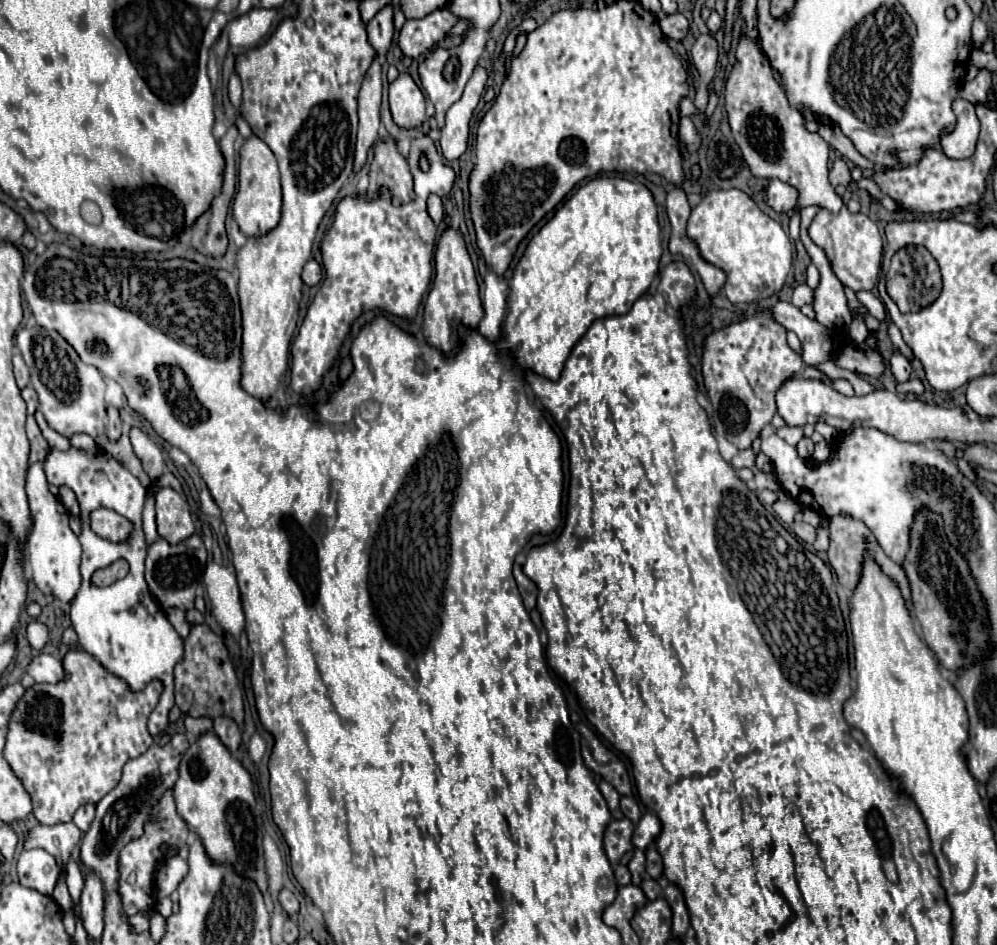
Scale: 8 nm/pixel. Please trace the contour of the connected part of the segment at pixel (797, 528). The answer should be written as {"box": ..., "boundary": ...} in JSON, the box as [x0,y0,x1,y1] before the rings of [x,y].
{"box":[791,522,815,544],"boundary":[[[793,522],[793,524],[791,524],[791,530],[793,530],[803,542],[813,544],[813,540],[815,540],[815,528],[813,528],[811,524],[807,524],[807,522]]]}

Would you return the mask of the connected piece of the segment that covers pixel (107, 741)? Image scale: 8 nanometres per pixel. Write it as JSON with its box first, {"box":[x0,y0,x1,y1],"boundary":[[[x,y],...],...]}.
{"box":[5,648,163,826],"boundary":[[[81,648],[67,652],[63,658],[63,668],[65,678],[61,682],[53,686],[33,684],[25,690],[25,696],[19,700],[11,716],[5,744],[5,758],[29,792],[33,800],[33,816],[43,826],[71,822],[79,806],[97,804],[117,786],[123,764],[143,754],[153,744],[153,738],[147,730],[147,718],[163,692],[163,684],[159,680],[153,680],[141,692],[133,692],[125,680],[105,670],[91,654]]]}

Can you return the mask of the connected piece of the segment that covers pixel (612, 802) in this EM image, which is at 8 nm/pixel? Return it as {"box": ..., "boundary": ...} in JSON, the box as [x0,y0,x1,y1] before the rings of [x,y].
{"box":[599,782,623,818],"boundary":[[[601,782],[599,784],[599,790],[603,792],[603,798],[607,800],[607,806],[611,810],[611,816],[613,818],[623,818],[623,812],[619,808],[619,792],[609,782]]]}

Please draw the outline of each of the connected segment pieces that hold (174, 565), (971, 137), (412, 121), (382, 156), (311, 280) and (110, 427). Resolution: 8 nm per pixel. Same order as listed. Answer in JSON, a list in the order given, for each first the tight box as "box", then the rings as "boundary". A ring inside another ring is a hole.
[{"box":[145,534,207,612],"boundary":[[[195,534],[175,546],[167,544],[163,538],[159,538],[157,542],[153,542],[149,546],[147,560],[145,560],[145,580],[149,584],[151,594],[163,606],[163,610],[175,606],[175,608],[181,608],[187,612],[193,608],[195,590],[205,572],[205,562],[207,562],[207,550],[203,546],[201,538]]]},{"box":[941,98,979,158],"boundary":[[[957,98],[953,104],[953,112],[957,116],[957,126],[951,134],[945,134],[941,138],[943,152],[949,158],[969,158],[975,152],[979,136],[979,120],[975,116],[975,104]]]},{"box":[389,72,425,128],"boundary":[[[407,72],[389,84],[389,106],[395,124],[401,128],[415,128],[425,120],[425,96]]]},{"box":[367,138,415,204],"boundary":[[[393,138],[379,140],[375,144],[375,154],[369,170],[369,190],[367,196],[375,196],[381,186],[387,186],[393,194],[393,204],[409,204],[415,200],[413,178],[407,166],[407,158],[399,152]]]},{"box":[301,260,321,286],"boundary":[[[309,260],[303,268],[303,274],[301,274],[301,280],[303,284],[307,286],[315,286],[319,280],[321,280],[321,266],[315,262],[315,260]]]},{"box":[105,406,121,440],"boundary":[[[107,406],[107,414],[109,414],[109,420],[107,420],[107,426],[105,426],[105,434],[111,438],[111,440],[117,440],[121,436],[121,418],[119,418],[119,410],[115,406]]]}]

